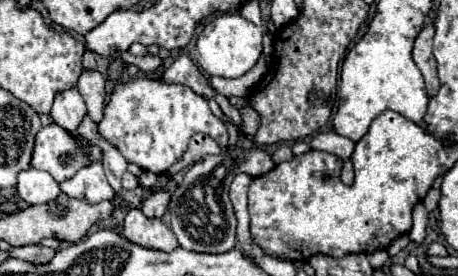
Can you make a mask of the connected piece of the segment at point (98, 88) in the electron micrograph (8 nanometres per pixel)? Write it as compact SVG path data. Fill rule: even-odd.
M94 70L94 72L82 72L76 86L86 102L90 120L94 120L96 124L102 120L102 114L104 114L104 96L106 96L104 82L106 82L104 76L98 70Z

